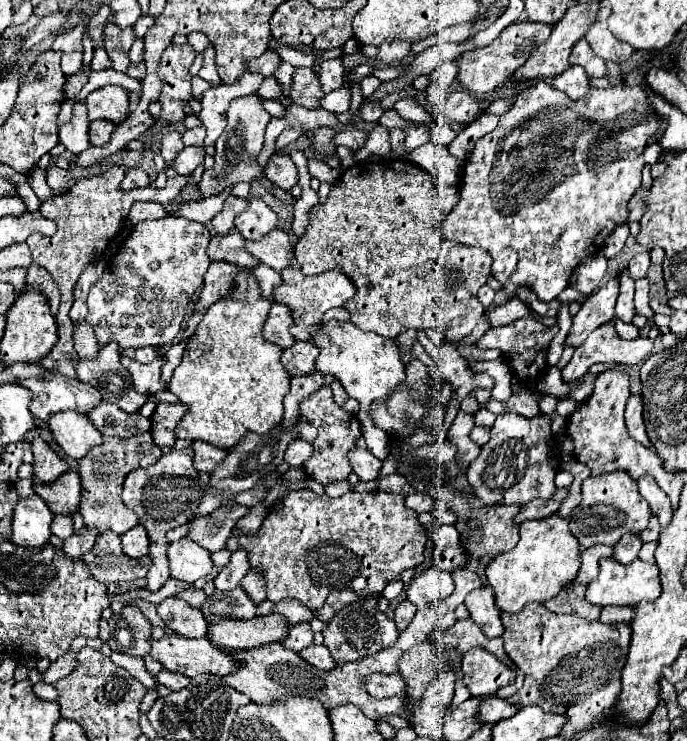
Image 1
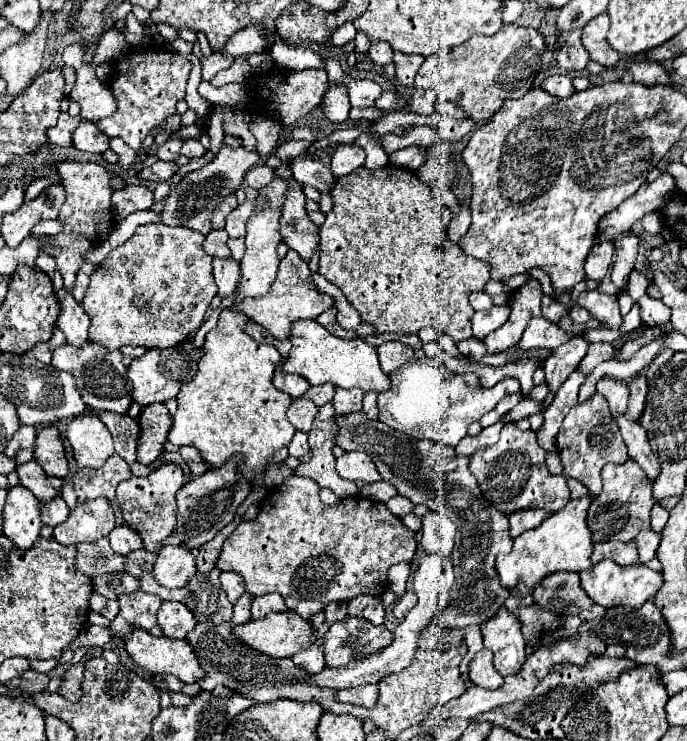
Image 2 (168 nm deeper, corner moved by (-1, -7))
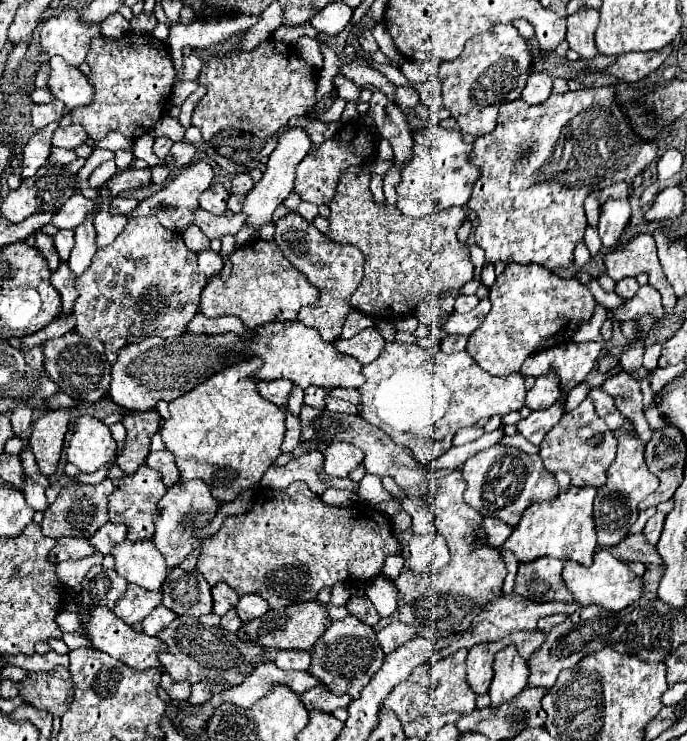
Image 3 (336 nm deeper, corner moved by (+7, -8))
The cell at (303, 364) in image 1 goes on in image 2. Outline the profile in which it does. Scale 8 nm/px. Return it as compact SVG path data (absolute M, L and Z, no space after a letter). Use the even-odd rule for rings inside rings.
M281 367L275 369L273 385L275 385L279 391L291 395L293 399L295 399L295 397L301 397L301 395L309 389L307 379L299 379L299 375L285 375L285 373L281 371Z

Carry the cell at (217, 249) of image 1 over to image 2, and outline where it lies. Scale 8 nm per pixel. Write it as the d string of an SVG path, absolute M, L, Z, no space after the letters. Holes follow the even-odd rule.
M211 229L207 235L205 235L205 241L203 241L203 249L207 255L211 257L229 257L229 247L227 247L227 235L223 229Z

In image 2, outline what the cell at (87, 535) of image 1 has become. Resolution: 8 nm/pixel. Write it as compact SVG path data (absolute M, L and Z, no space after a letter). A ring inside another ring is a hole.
M97 497L87 503L79 501L75 509L71 509L69 517L53 529L53 535L63 545L75 545L81 541L97 541L101 537L107 537L113 525L113 505L105 497Z

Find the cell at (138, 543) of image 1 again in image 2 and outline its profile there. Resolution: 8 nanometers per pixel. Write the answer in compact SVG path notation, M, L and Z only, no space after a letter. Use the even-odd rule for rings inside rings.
M119 525L109 533L109 543L117 555L127 555L127 553L143 547L137 531L133 531L131 527L125 527L125 525Z

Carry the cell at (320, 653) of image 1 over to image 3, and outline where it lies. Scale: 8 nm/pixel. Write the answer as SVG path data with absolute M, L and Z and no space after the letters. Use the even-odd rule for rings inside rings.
M279 650L275 654L275 664L281 670L307 670L311 664L311 656L303 650Z

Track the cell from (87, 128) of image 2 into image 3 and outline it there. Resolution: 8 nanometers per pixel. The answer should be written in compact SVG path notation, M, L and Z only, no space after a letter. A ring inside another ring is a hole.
M69 124L69 126L59 126L53 134L53 146L57 148L65 148L65 150L75 150L81 144L85 144L85 140L89 138L89 134L85 132L85 128Z

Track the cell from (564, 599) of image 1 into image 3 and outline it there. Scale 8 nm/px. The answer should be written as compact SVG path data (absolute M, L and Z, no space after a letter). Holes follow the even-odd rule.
M533 560L533 564L519 564L515 578L515 592L527 600L537 602L573 602L573 594L567 590L561 578L561 560Z

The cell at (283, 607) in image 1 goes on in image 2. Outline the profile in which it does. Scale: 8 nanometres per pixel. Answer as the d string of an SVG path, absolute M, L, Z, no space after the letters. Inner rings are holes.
M267 593L261 597L253 597L253 605L251 605L251 619L261 619L273 611L285 611L285 601L281 599L281 595L277 593Z

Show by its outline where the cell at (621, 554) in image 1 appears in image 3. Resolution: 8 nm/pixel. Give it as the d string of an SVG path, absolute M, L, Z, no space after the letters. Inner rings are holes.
M657 512L651 520L647 520L645 528L643 528L643 536L645 540L649 540L649 544L657 544L659 536L661 536L661 530L663 530L663 520L665 520L665 514L663 512Z

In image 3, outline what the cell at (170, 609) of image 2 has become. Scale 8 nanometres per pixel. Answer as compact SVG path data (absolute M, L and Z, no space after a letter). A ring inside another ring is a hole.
M165 606L155 608L145 620L143 620L143 632L149 636L157 636L163 628L167 628L171 624L171 620L175 620L177 614Z

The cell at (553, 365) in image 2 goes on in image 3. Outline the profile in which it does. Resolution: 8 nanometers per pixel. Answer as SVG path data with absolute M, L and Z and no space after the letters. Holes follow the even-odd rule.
M549 372L549 376L539 376L535 380L535 386L527 392L525 406L529 406L531 410L545 410L557 402L559 394L561 394L561 390L557 384L557 376L553 376L553 372Z

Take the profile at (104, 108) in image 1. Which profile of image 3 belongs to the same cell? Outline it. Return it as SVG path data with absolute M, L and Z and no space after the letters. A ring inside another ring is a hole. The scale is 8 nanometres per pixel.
M53 56L49 64L51 64L49 88L57 100L65 102L67 110L85 108L93 104L93 86L81 70L65 64L61 56Z

